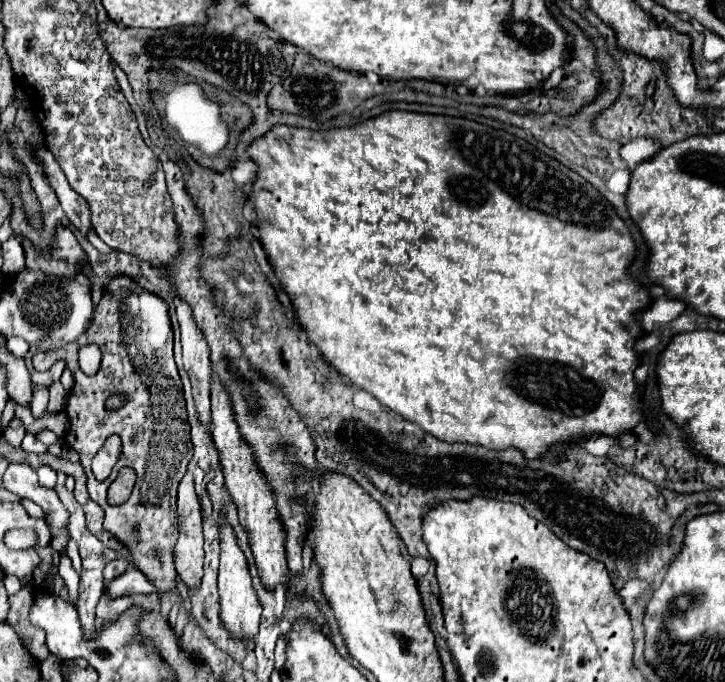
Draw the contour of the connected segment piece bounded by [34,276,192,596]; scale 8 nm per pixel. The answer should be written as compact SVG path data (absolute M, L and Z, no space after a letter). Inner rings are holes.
M126 276L116 278L96 306L90 328L74 344L60 350L36 352L34 368L52 368L58 360L64 360L74 376L74 388L66 402L70 430L64 434L64 440L80 454L80 464L88 476L88 494L106 512L104 528L130 550L134 566L156 586L160 596L170 596L178 592L178 572L174 568L174 544L178 536L176 492L192 458L192 442L182 382L172 356L168 304ZM80 344L96 344L102 352L102 364L94 376L84 374L78 366ZM114 394L124 396L126 402L118 410L108 410L106 400ZM112 434L122 438L122 456L112 468L112 474L100 482L90 464L104 440ZM122 466L136 470L136 486L128 502L110 506L106 502L106 490Z

